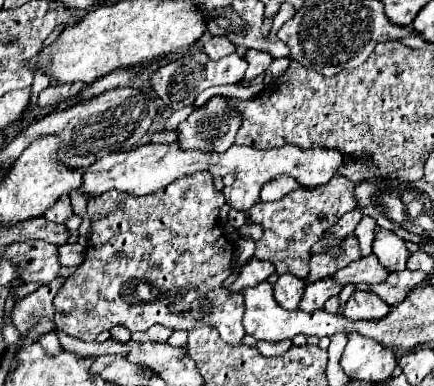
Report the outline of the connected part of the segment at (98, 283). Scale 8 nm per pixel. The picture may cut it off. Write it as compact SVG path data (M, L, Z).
M209 171L185 175L165 189L145 197L133 197L121 191L107 191L87 203L91 217L91 237L85 249L85 261L59 289L55 305L55 323L59 329L81 341L95 341L101 331L123 325L129 331L147 331L153 325L171 329L193 329L199 323L217 325L221 339L237 345L245 337L243 329L243 297L229 293L221 283L231 275L233 245L219 225L219 211L225 197L215 189Z

